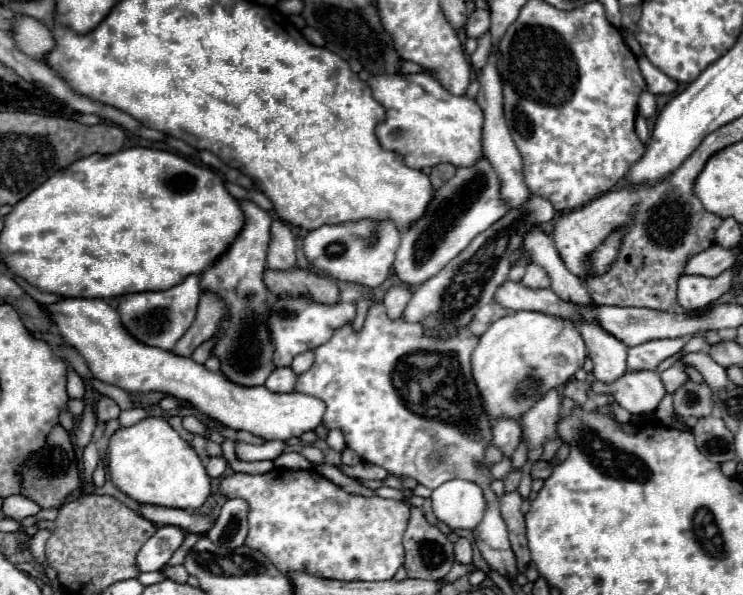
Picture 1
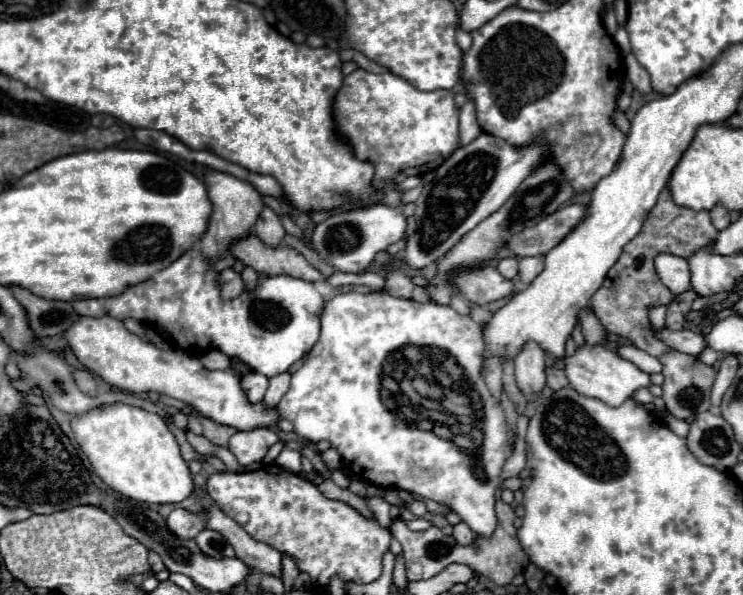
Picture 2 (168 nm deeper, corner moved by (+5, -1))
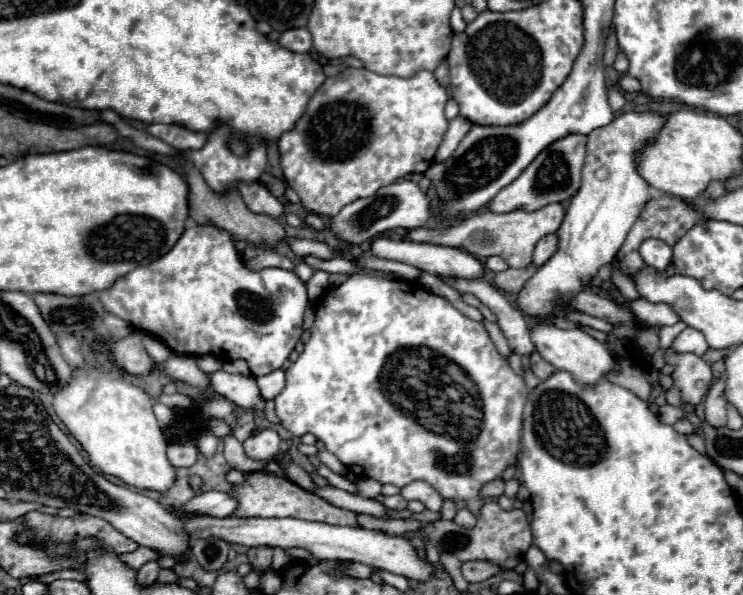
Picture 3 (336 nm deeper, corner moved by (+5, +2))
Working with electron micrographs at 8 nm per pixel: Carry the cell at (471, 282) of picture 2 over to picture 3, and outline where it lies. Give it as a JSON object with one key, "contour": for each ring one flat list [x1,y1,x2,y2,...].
{"contour":[[377,238,371,242,371,252,377,258,385,258,385,260,397,260,397,262,405,262,411,264,415,268,421,268,425,272,443,276,443,278,465,278,465,280,477,280,477,278,485,278,485,266,479,258,475,258,473,254,461,250,461,248,449,248,449,246,435,246,435,244,419,244,419,242,395,242,389,238]]}

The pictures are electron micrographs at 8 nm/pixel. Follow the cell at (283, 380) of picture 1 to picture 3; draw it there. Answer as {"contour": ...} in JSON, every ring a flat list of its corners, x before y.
{"contour":[[223,370,211,374,211,388,245,410,263,410,265,400,253,376,227,374]]}

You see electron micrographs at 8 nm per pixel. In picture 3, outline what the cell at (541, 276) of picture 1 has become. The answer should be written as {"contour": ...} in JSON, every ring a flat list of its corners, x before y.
{"contour":[[557,234,543,236,543,238,537,242,537,246,535,246,533,264,535,264,535,266,543,266,543,264,553,256,555,250,557,250]]}

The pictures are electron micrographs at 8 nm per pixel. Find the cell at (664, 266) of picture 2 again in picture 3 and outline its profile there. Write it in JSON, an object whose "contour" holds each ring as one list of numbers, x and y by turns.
{"contour":[[645,240,641,244,639,252,641,252,641,258,649,266,659,270,659,272,665,272,667,266,673,262,673,250,671,250,671,246,667,246,661,240]]}

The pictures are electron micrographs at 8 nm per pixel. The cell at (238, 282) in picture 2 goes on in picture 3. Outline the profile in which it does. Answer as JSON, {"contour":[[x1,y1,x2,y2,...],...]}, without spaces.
{"contour":[[265,250,265,252,261,252,261,254,255,256,253,260,245,262,245,266,247,266,249,270,263,270,263,268,271,268,271,266,275,266,275,268,285,268,285,270,293,270,293,268,295,268,295,264,293,264,289,258,277,254,275,250]]}

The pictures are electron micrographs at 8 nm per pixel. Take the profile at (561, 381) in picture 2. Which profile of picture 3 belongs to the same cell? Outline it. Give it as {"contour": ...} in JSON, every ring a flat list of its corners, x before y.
{"contour":[[533,352,529,360,531,360,533,374,535,374,539,380,547,380,551,374,555,374,555,368,553,368,549,362,545,362,537,352]]}

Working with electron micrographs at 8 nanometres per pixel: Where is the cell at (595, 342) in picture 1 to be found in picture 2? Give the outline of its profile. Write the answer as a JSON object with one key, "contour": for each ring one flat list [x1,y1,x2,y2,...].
{"contour":[[583,309,579,313,579,319,581,319,581,327,583,327,583,337,587,339,587,343,591,343,591,345,605,343,605,329,589,309]]}

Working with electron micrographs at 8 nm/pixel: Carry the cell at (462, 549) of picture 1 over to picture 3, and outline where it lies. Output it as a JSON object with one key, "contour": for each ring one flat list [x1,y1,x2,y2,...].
{"contour":[[463,508,463,510,457,512,457,516,455,516,453,522,459,524,459,526,463,526,463,528,473,528,473,526,475,526,475,520,477,520,477,518,475,518,467,508]]}

